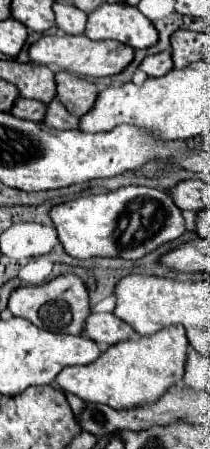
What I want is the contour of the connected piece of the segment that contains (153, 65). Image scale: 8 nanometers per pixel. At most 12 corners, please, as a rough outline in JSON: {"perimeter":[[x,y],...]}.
{"perimeter":[[170,50],[146,56],[140,68],[164,76],[174,68]]}

